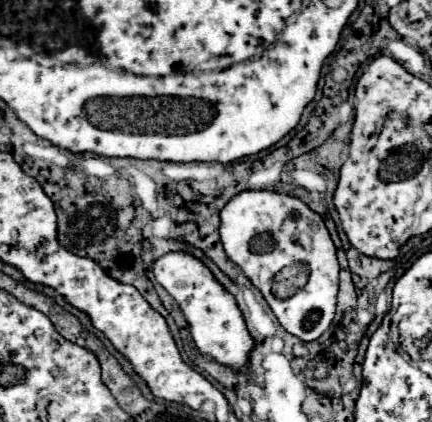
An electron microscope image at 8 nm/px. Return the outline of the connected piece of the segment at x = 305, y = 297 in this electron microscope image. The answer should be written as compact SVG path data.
M269 190L239 192L225 204L219 216L219 234L227 258L239 266L251 284L263 294L279 324L303 342L317 340L333 320L339 286L335 246L323 218L299 198Z

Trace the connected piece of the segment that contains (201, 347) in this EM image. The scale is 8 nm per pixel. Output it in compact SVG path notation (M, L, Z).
M171 252L155 260L153 272L157 282L179 302L189 322L197 350L203 356L209 356L233 370L243 372L247 368L247 356L251 352L253 340L247 332L245 320L241 316L241 310L237 308L235 298L213 278L209 268L205 268L197 258L185 252Z

